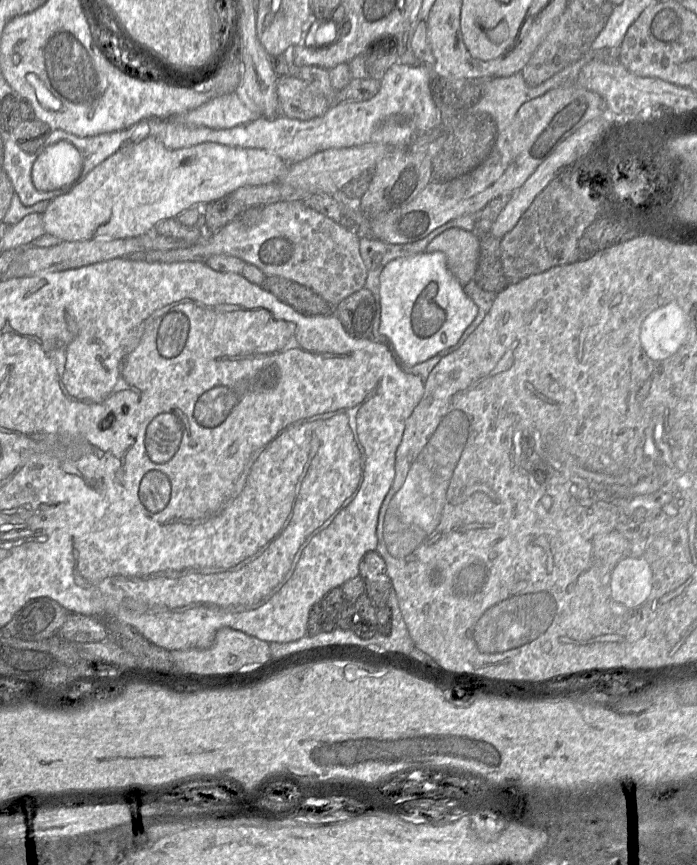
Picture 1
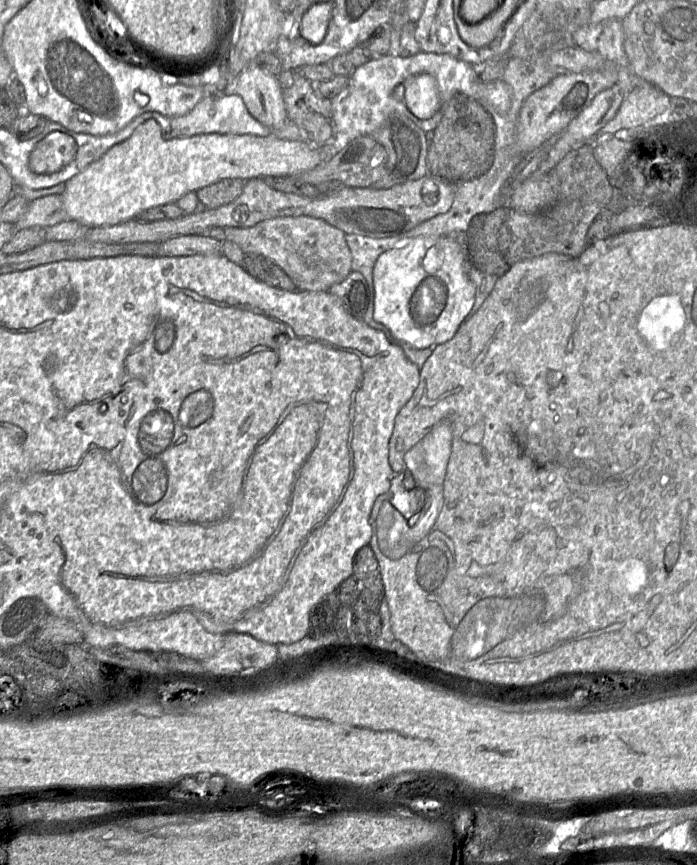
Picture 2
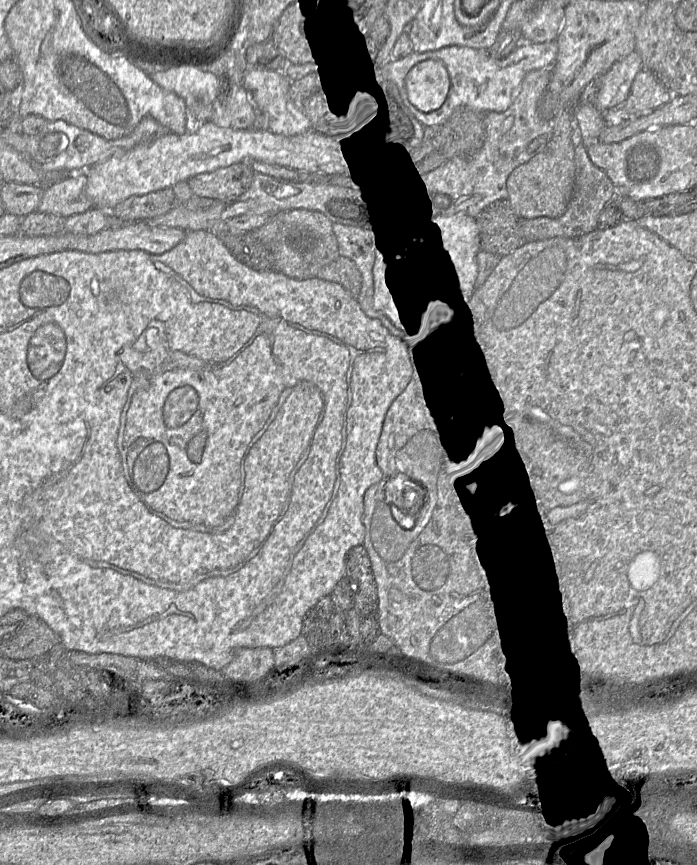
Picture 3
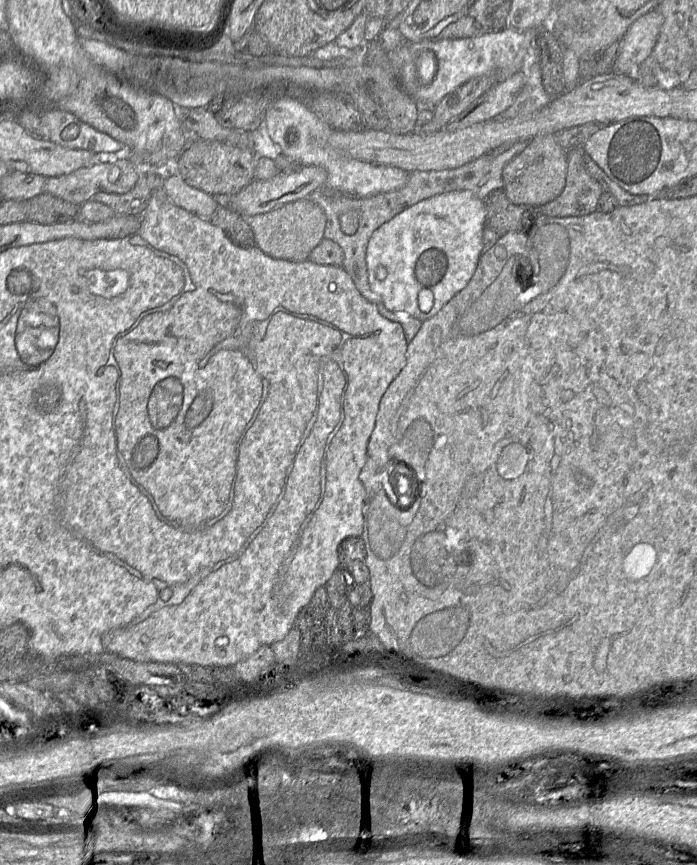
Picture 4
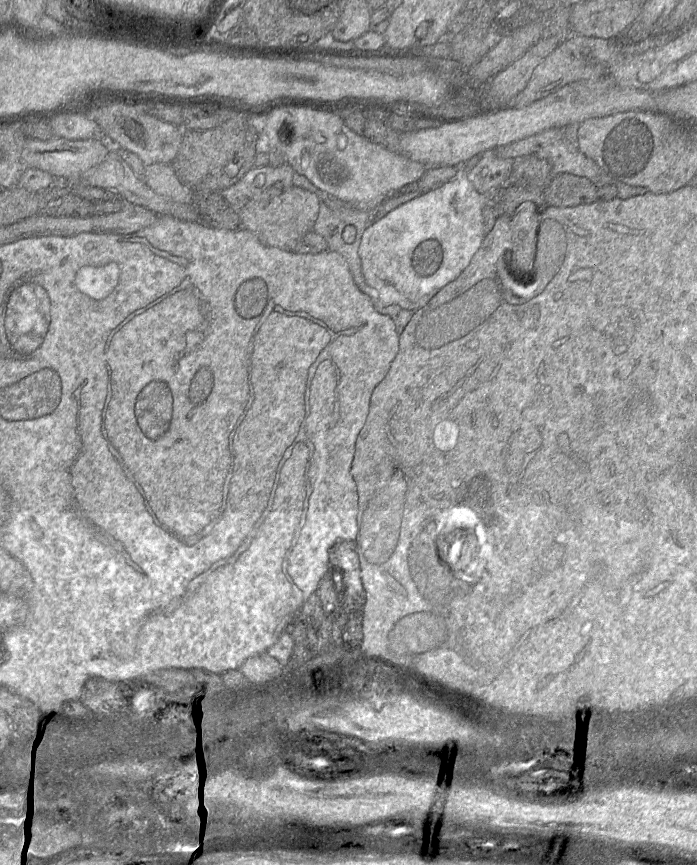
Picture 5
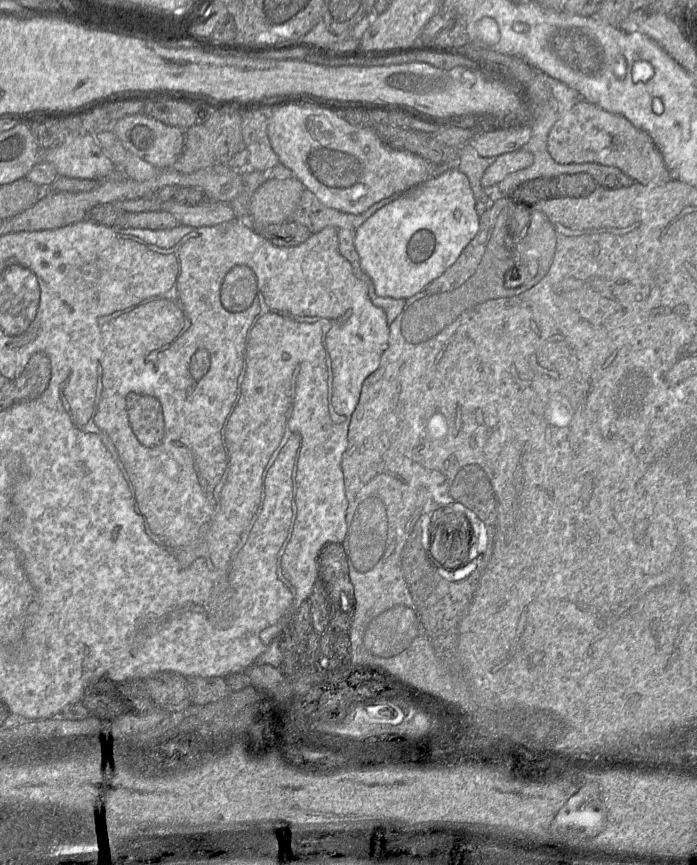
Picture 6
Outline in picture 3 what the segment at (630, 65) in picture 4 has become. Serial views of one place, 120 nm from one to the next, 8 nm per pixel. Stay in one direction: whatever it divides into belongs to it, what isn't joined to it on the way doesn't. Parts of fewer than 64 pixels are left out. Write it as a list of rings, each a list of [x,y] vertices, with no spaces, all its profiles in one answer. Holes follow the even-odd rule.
[[[636,50],[616,61],[602,76],[594,100],[595,107],[605,112],[623,105],[635,76],[643,69],[642,58]]]

